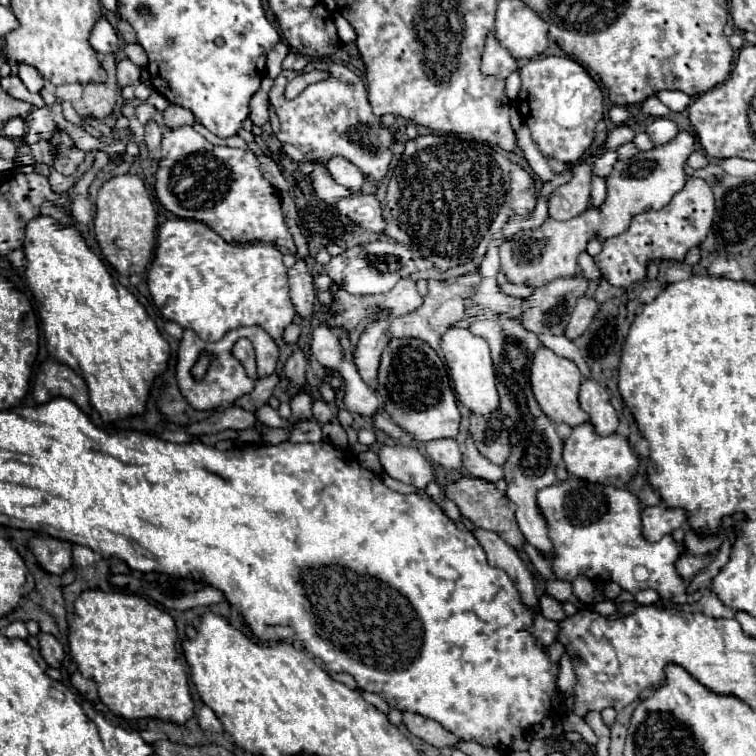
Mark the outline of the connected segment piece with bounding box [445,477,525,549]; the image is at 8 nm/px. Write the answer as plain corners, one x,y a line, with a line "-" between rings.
463,477
459,479
457,483
449,485
445,489
445,495
447,499
451,499
461,515
465,519
469,519
475,527
481,527
481,529
487,529
487,531
495,531
497,535
501,535
511,547
515,549
521,549
523,545
523,533
519,531
517,527
517,521
515,521
515,505
503,495
503,493
497,493
497,489
493,487
493,483
489,481
483,481
483,479
473,479
473,477

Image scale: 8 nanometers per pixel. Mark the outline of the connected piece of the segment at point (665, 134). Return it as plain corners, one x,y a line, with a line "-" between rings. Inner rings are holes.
655,119
655,121
647,127
647,133
649,133
651,139
655,141
655,145
663,145
663,143
671,141
671,139
679,133
679,129
677,129
677,125
675,125
673,121
669,121
669,119

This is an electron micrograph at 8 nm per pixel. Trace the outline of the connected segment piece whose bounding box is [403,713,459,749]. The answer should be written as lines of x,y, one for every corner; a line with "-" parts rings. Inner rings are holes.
403,713
403,723
405,723
405,727
407,727
415,737
423,739
425,743
429,743
429,745
433,745
433,747
437,747
437,749
449,747
449,745
453,745
453,743
459,741
453,733
445,731
439,723
435,723
435,721
431,721
431,719
425,719
425,717
421,717
421,715
415,715
415,713

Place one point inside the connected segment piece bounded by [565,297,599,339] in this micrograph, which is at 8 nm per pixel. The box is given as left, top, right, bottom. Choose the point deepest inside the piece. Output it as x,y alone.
584,311

